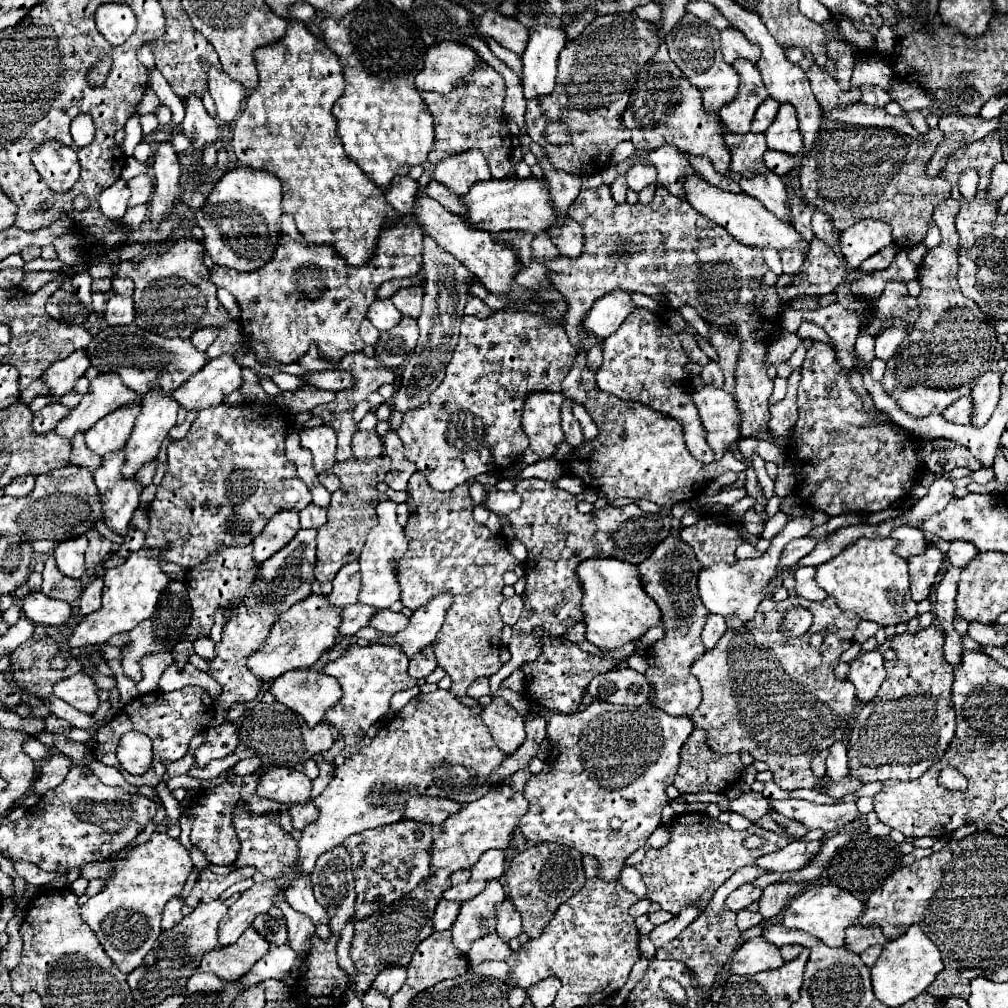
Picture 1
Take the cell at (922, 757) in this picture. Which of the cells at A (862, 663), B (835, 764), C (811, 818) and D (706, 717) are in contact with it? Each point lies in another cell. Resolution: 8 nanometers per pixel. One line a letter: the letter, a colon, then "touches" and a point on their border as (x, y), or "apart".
A: touches (879, 687)
B: touches (847, 756)
C: apart
D: touches (852, 722)

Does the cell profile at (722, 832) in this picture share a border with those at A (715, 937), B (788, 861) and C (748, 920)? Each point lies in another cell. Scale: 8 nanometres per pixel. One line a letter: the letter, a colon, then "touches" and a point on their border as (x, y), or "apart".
A: touches (725, 881)
B: touches (772, 852)
C: apart

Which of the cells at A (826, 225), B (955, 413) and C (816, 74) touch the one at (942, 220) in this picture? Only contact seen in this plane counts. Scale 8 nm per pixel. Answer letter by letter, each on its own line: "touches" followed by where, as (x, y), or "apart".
A: apart
B: touches (954, 402)
C: apart

